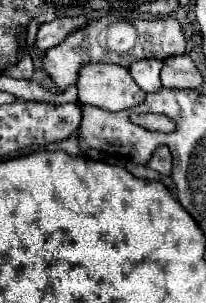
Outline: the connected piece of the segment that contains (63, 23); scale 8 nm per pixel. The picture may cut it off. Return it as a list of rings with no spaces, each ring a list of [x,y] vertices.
[[[80,16],[80,18],[58,18],[58,20],[42,24],[38,30],[38,36],[36,36],[38,50],[44,52],[44,50],[60,44],[74,28],[80,28],[82,24],[86,24],[84,16]]]

